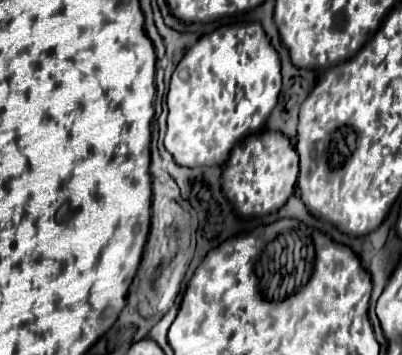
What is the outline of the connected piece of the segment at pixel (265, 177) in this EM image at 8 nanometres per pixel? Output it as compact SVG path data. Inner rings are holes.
M254 133L232 149L222 173L222 191L242 215L268 215L278 211L294 193L298 179L298 153L282 133Z

